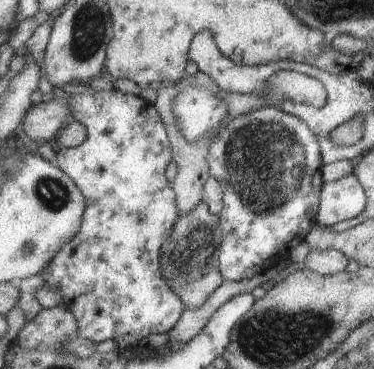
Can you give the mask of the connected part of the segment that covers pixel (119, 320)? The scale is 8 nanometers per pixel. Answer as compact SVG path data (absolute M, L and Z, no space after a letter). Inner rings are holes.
M115 87L111 91L67 95L72 119L87 127L87 139L75 148L56 146L53 163L75 181L88 207L81 231L45 267L43 281L61 289L61 305L77 320L77 333L82 338L99 343L131 334L143 342L151 333L169 333L186 307L161 273L161 248L173 235L175 221L180 219L179 213L175 213L175 201L167 201L165 169L173 159L173 149L165 121L152 103Z

